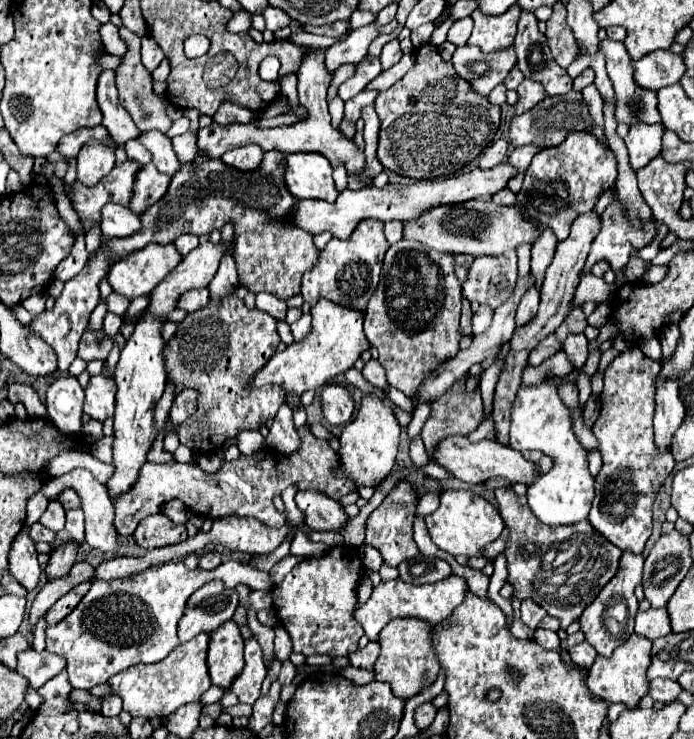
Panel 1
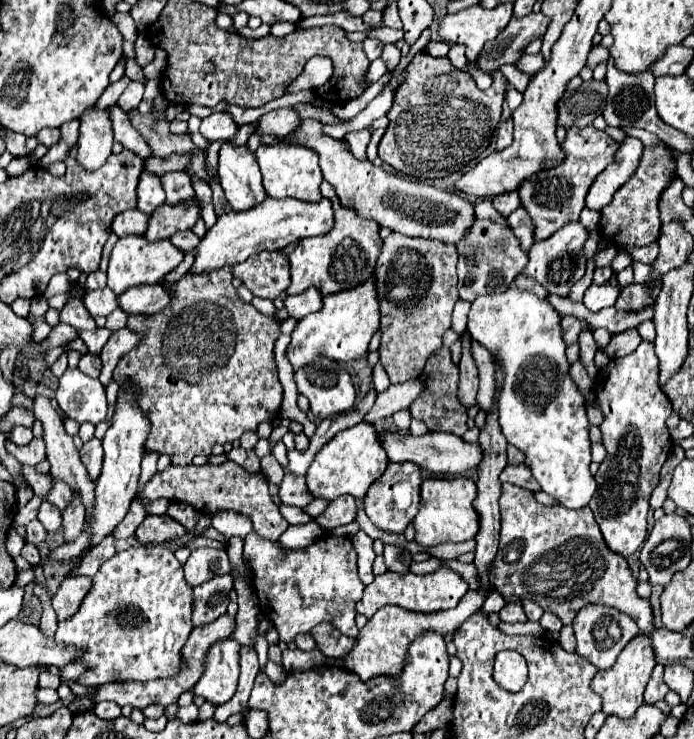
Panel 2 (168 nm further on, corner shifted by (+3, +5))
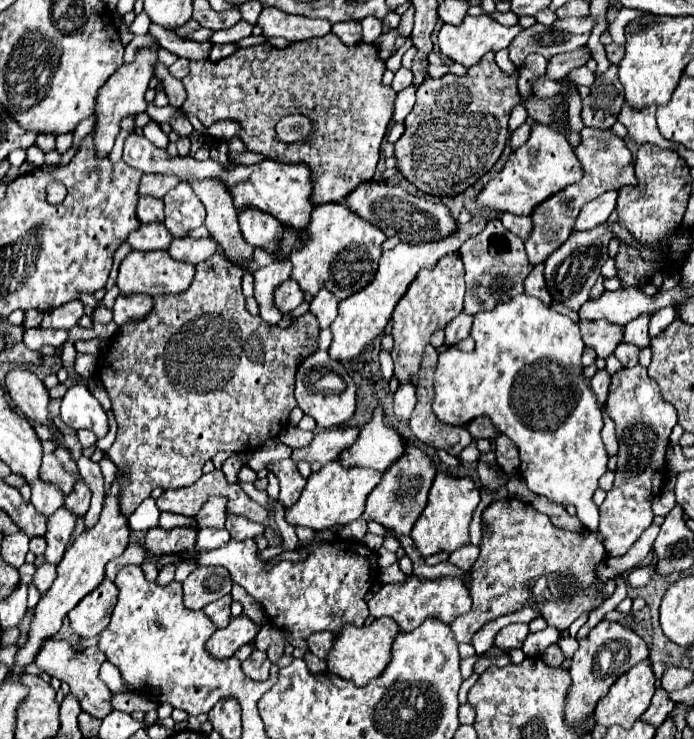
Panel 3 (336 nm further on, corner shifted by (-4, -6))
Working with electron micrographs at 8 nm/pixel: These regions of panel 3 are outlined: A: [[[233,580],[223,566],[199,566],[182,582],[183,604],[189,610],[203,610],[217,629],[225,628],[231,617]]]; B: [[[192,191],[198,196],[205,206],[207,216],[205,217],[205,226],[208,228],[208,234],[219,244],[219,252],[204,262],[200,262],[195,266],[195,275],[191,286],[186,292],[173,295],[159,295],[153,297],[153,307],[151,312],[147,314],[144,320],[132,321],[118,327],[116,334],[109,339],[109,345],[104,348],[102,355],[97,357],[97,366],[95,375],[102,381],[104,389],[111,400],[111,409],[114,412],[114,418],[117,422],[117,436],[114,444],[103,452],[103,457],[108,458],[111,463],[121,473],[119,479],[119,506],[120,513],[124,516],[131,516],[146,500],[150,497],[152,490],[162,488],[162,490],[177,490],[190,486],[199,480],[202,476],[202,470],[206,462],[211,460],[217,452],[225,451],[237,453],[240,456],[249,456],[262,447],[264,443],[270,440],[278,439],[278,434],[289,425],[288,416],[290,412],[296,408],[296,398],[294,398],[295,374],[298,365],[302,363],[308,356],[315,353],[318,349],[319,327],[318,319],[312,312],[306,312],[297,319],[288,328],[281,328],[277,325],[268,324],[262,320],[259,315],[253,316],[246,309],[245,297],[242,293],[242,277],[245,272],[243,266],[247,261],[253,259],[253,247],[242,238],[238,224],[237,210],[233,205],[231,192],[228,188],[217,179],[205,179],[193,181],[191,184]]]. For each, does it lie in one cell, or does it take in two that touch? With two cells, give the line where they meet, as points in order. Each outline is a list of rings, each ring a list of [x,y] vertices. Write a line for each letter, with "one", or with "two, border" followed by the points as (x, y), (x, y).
A: two, border (229, 595), (222, 595), (202, 609)
B: two, border (220, 249), (230, 262), (242, 267)

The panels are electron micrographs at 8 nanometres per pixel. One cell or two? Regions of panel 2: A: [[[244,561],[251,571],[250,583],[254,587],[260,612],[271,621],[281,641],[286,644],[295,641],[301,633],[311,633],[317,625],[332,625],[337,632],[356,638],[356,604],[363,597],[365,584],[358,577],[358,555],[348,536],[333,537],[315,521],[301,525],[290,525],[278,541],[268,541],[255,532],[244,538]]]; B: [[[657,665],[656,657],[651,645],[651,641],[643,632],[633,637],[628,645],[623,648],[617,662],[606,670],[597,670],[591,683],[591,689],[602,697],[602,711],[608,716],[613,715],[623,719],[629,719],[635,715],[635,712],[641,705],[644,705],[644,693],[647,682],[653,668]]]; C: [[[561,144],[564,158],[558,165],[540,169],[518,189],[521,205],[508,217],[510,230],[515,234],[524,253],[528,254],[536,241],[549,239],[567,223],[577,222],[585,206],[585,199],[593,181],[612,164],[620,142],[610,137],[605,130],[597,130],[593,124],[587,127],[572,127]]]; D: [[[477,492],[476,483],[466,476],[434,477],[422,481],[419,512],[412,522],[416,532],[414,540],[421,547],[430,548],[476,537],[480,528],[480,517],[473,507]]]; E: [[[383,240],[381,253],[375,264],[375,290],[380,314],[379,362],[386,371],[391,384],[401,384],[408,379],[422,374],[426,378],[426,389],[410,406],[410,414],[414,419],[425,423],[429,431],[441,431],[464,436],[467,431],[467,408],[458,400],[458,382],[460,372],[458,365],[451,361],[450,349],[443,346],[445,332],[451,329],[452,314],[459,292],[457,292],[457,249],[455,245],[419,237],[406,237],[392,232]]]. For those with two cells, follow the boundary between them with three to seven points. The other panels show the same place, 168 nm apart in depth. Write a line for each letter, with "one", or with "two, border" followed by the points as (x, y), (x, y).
A: two, border (325, 532), (303, 548), (286, 549), (278, 541)
B: one
C: two, border (522, 203), (532, 220), (533, 236), (536, 240)
D: one
E: two, border (442, 345), (440, 351), (434, 353), (425, 362), (421, 370), (422, 373)

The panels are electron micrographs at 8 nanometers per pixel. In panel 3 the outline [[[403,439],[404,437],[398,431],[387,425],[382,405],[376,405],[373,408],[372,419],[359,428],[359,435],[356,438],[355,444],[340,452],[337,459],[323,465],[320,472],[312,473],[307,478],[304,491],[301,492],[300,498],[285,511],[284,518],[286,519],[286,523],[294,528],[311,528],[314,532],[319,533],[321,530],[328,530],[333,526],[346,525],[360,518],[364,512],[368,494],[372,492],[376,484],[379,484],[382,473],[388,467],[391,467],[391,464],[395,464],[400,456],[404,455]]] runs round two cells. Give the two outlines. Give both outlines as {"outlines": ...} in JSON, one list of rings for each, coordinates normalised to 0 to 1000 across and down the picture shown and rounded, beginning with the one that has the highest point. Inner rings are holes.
{"outlines":[[[[550,548],[537,552],[536,567],[517,579],[512,601],[486,618],[494,632],[536,633],[555,639],[582,616],[582,591],[558,575]]],[[[486,621],[463,632],[461,639],[442,647],[432,674],[409,696],[412,708],[424,714],[448,714],[460,721],[480,712],[499,710],[519,701],[524,693],[530,668],[546,655],[550,640],[536,633],[494,632]]]]}

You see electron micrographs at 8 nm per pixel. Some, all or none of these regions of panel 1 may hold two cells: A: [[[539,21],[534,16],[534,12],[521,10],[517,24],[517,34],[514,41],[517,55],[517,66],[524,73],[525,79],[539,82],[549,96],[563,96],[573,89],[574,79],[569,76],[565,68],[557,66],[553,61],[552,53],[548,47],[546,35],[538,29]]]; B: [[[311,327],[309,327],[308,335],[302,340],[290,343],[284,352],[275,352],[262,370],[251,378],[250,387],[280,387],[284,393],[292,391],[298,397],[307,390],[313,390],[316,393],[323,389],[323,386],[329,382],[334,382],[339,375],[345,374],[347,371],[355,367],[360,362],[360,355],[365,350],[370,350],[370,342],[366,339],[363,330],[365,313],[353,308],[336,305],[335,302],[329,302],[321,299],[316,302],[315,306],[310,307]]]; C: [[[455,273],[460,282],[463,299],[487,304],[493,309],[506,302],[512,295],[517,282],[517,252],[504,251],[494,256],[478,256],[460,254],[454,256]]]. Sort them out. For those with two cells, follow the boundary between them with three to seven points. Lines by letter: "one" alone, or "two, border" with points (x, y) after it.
A: one
B: one
C: two, border (474, 257), (470, 262), (462, 285)

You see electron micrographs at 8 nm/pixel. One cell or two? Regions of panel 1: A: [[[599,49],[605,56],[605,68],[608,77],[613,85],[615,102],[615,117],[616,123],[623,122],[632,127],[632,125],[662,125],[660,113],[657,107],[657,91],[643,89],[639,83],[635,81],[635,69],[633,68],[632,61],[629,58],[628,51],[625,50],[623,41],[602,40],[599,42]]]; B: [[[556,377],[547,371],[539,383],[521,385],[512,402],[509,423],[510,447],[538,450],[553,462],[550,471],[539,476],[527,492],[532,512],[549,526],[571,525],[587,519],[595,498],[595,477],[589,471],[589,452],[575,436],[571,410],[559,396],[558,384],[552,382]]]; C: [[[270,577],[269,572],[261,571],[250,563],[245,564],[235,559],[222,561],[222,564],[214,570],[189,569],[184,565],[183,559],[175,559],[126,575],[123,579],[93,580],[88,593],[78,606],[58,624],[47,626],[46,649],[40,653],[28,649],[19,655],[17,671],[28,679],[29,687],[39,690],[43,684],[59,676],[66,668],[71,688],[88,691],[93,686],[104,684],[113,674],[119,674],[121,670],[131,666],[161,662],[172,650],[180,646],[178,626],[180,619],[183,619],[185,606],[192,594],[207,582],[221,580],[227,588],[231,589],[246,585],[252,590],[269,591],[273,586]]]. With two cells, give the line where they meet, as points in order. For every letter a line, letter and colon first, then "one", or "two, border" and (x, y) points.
A: one
B: one
C: two, border (46, 649), (58, 653), (66, 662), (66, 667)

